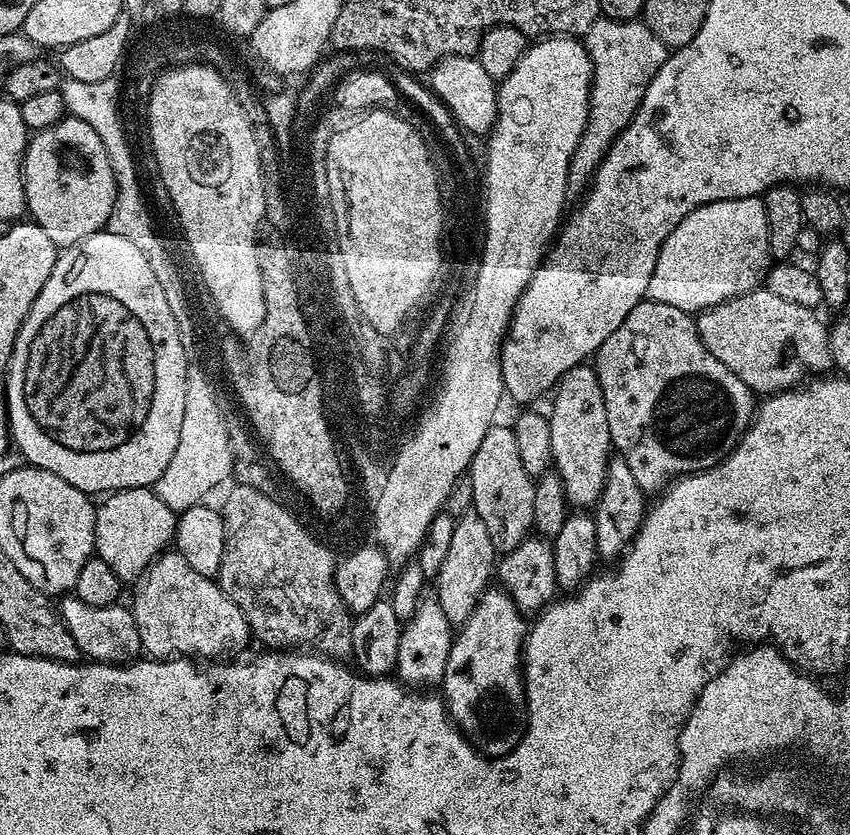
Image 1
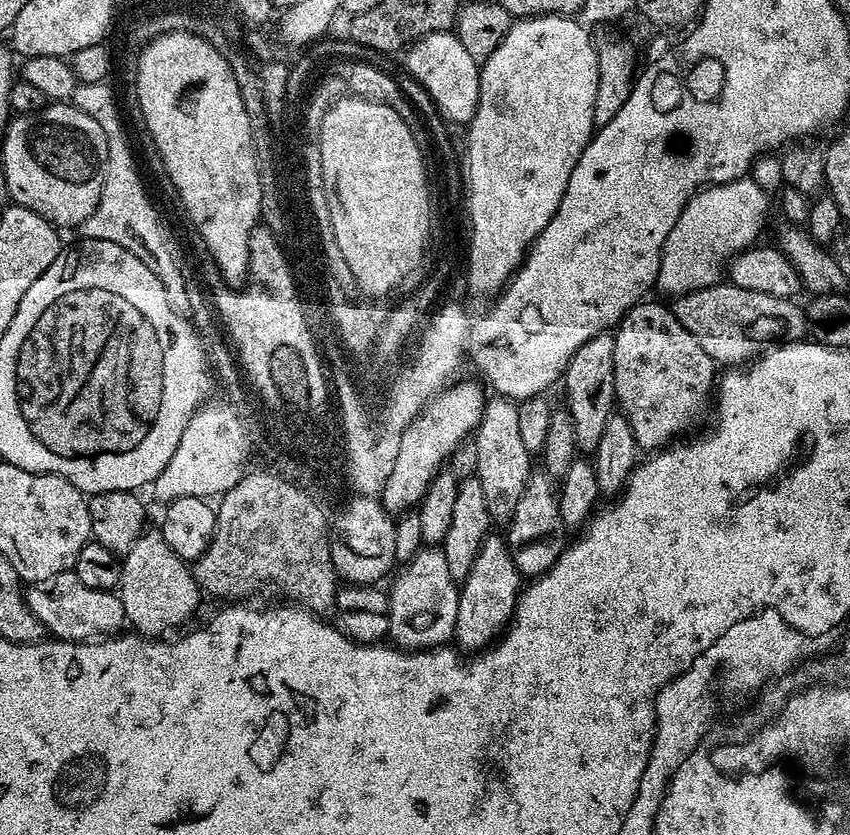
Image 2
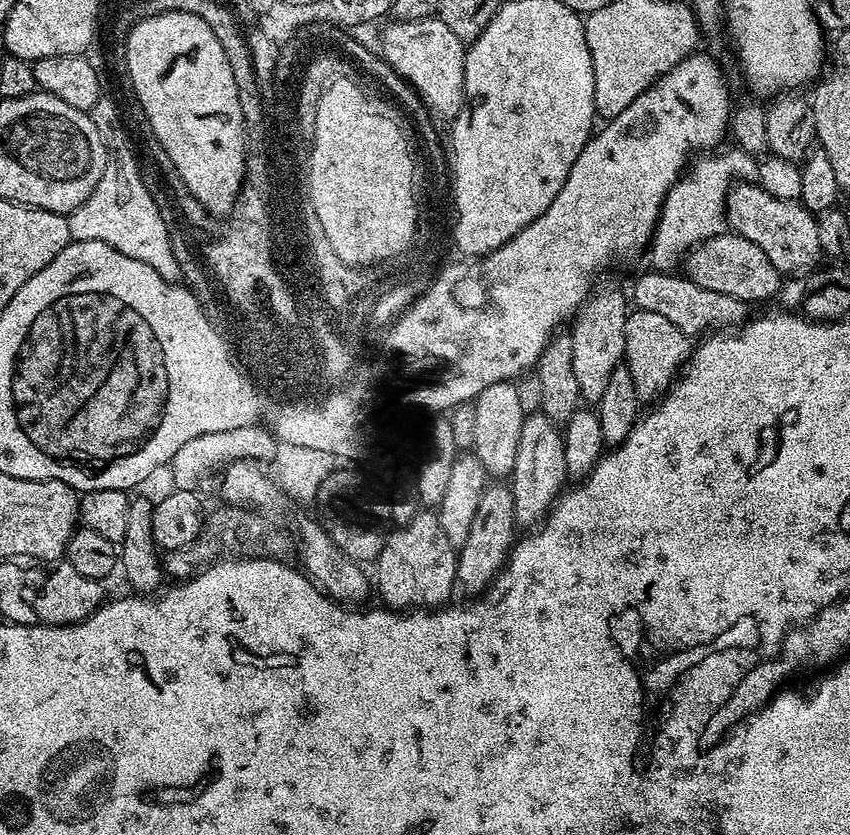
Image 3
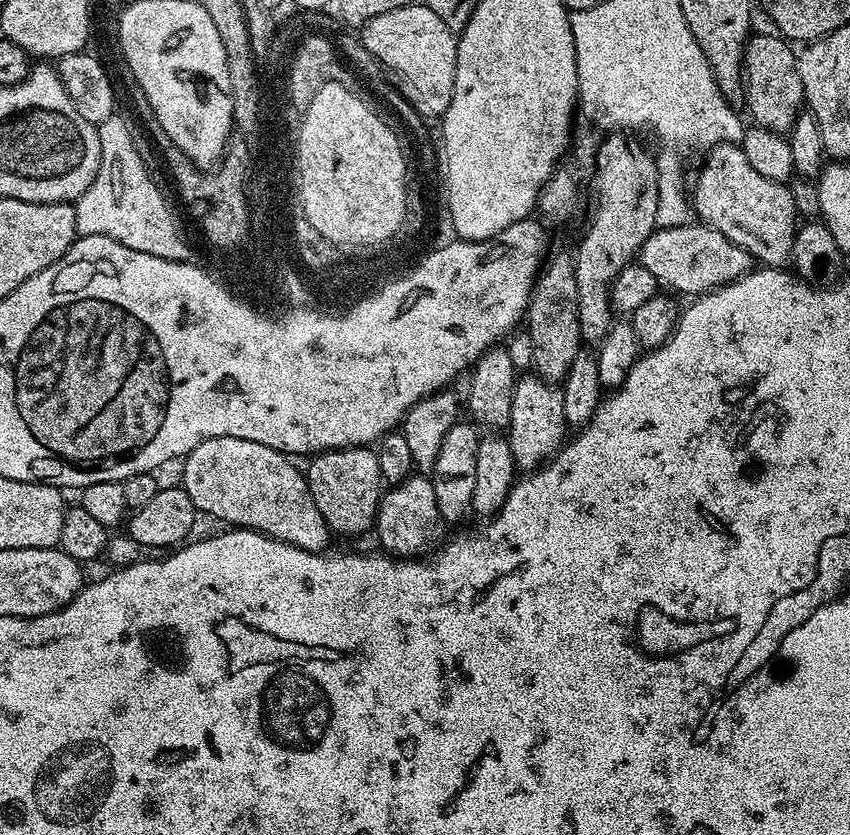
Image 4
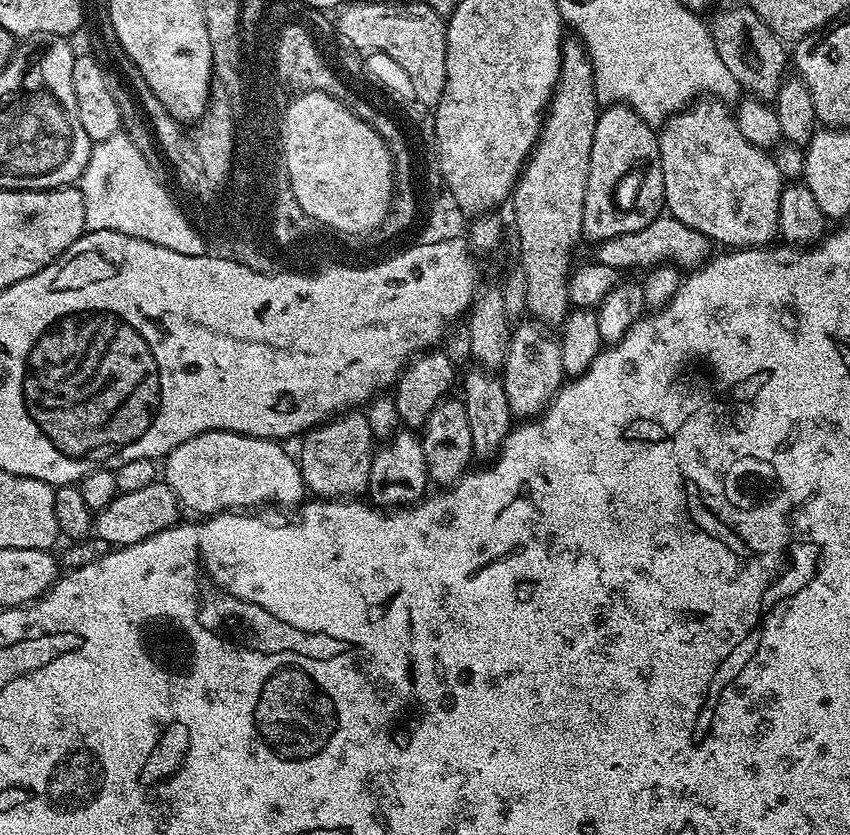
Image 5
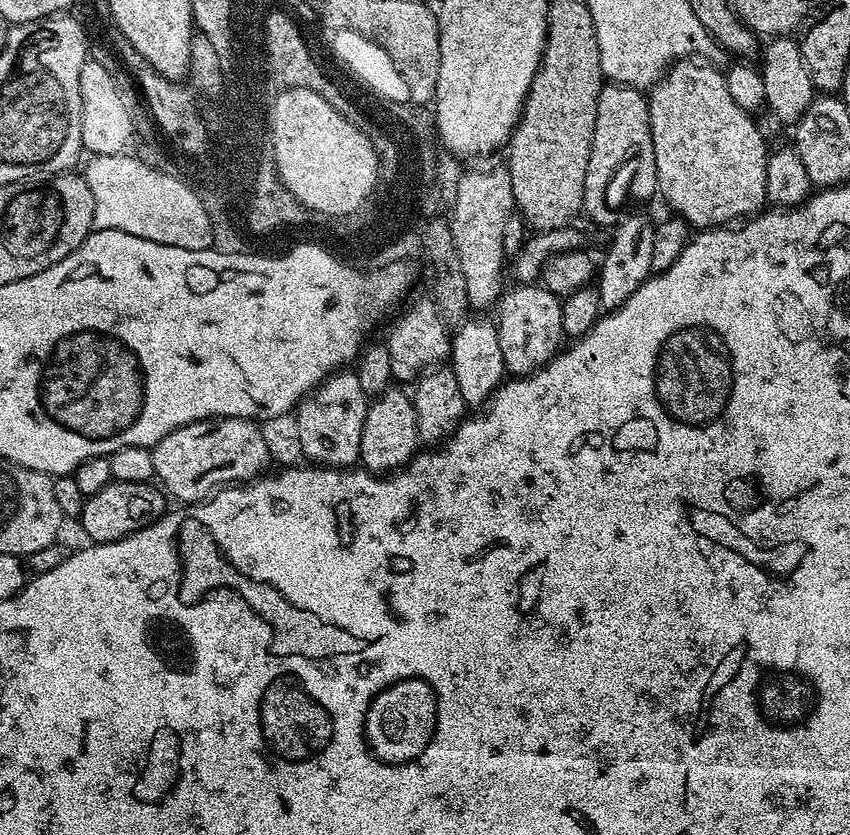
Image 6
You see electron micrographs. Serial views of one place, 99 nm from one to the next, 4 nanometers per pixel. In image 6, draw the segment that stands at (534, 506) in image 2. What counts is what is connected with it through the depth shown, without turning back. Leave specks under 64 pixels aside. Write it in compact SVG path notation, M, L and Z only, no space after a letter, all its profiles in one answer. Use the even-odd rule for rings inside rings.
M539 283L520 284L503 293L495 309L494 323L498 342L502 346L504 367L513 377L537 372L557 352L565 339L562 330L562 300Z

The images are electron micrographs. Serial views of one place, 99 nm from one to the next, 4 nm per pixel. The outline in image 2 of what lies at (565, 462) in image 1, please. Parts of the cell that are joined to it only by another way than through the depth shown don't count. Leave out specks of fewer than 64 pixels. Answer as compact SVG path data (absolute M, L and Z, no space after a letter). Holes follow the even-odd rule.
M611 331L590 338L590 342L578 346L578 350L570 358L562 377L564 396L570 418L574 422L576 443L581 449L594 450L598 446L598 438L602 438L602 430L606 426L606 418L614 414L614 335Z

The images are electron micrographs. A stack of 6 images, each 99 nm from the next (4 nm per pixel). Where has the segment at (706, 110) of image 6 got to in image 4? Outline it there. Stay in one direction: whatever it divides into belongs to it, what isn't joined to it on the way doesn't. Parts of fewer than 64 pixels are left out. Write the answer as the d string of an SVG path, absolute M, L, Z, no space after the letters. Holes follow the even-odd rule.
M718 144L703 158L704 169L697 174L696 185L690 188L690 203L695 215L718 230L718 234L726 234L730 242L742 246L742 250L752 255L753 261L770 268L787 265L792 258L792 241L796 238L798 227L798 213L789 185L758 174L750 166L740 144Z

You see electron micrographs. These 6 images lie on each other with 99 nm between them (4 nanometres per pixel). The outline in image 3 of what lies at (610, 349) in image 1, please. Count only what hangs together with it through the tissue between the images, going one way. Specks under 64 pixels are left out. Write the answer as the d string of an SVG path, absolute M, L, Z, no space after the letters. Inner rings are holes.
M633 311L626 322L626 346L623 363L634 378L634 390L642 402L656 402L676 383L678 373L692 355L693 341L674 322L657 312Z

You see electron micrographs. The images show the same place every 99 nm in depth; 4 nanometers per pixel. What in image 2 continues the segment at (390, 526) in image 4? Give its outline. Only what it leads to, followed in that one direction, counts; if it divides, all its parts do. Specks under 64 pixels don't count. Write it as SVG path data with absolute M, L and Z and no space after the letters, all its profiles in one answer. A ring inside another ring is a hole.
M436 546L421 547L414 558L403 561L399 568L391 577L392 588L387 589L391 643L405 650L431 650L447 645L456 635L460 589L450 574L450 566L446 566L443 551Z

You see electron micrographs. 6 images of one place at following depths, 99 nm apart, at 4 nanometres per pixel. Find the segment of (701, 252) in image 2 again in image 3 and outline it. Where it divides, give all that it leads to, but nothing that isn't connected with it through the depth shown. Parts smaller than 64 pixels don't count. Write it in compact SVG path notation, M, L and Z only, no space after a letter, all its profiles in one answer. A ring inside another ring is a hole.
M735 146L729 148L729 152L720 150L715 154L708 154L703 158L697 159L700 161L696 165L693 163L681 175L680 179L676 181L676 185L666 194L664 205L660 211L660 219L656 221L654 239L650 244L650 253L652 252L651 267L655 271L675 273L679 269L676 267L679 264L681 267L682 261L697 244L715 236L720 236L726 231L726 201L728 199L728 192L732 189L733 184L737 182L755 181L757 179L758 165L757 157L751 156L749 152L744 152Z

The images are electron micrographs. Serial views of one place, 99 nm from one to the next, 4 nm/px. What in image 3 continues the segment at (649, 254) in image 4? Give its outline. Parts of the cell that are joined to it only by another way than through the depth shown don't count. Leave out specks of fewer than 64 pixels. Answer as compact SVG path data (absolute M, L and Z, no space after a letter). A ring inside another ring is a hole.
M731 230L720 236L704 240L697 244L686 257L686 275L689 280L698 282L698 286L706 286L706 290L718 290L718 294L730 294L730 298L738 298L745 302L752 300L768 300L780 288L782 277L766 253L750 238L737 236Z

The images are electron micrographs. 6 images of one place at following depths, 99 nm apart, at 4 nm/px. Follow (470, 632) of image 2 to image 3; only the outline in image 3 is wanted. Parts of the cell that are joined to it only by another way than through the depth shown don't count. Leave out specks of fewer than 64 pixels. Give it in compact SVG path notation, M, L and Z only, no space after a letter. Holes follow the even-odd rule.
M492 482L482 494L482 502L478 502L478 511L474 514L474 523L470 526L470 535L458 549L456 557L456 579L468 592L483 594L487 592L493 580L504 568L512 545L518 540L518 525L514 514L514 498L512 489L507 483Z

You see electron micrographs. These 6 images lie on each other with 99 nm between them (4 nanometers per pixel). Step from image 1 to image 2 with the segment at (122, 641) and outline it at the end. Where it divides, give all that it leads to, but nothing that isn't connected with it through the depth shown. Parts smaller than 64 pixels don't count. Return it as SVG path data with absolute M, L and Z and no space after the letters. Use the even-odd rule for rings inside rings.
M74 570L29 583L26 588L26 603L42 622L45 633L58 640L88 642L93 638L119 633L123 629L120 627L125 627L126 624L119 595L112 590L89 588L79 580Z

